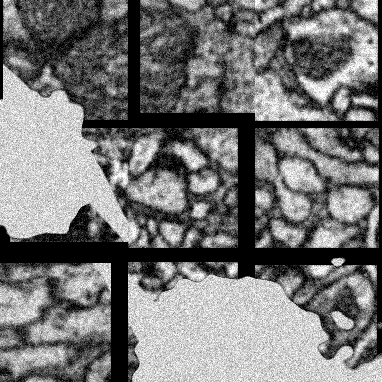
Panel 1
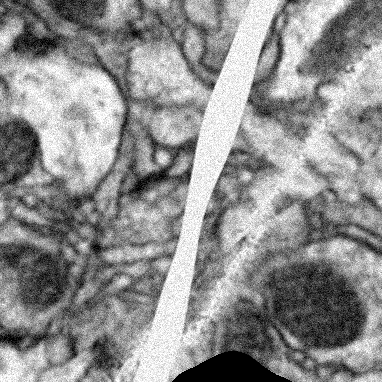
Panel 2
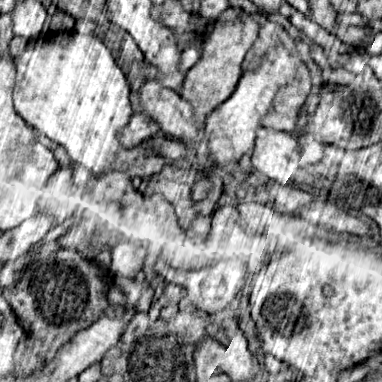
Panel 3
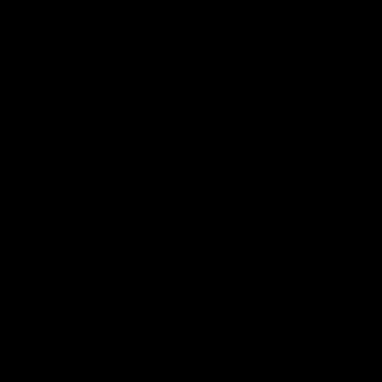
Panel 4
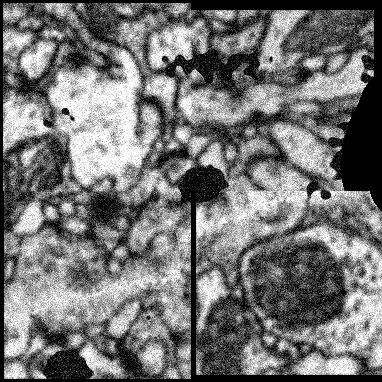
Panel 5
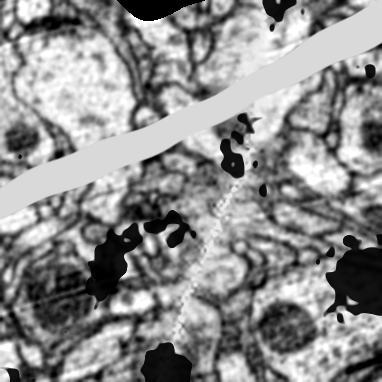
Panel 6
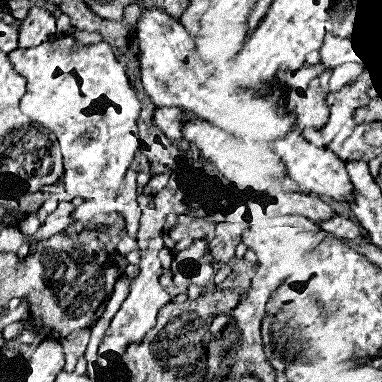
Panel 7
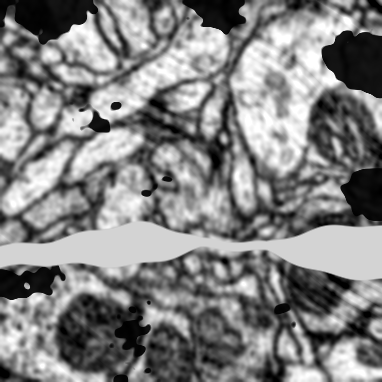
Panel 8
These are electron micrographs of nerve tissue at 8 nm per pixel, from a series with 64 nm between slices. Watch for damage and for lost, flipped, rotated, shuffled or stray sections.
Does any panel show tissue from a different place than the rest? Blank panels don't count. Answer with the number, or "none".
1

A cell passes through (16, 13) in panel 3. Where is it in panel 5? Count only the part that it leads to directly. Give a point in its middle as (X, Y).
(35, 61)

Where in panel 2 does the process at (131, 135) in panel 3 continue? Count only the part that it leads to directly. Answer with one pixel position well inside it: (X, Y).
(173, 128)

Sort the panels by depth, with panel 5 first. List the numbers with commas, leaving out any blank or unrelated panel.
5, 2, 8, 7, 6, 3

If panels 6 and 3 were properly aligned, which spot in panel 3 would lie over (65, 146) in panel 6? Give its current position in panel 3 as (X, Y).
(63, 161)

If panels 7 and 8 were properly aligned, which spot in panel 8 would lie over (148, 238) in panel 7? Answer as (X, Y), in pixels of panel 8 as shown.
(250, 224)

